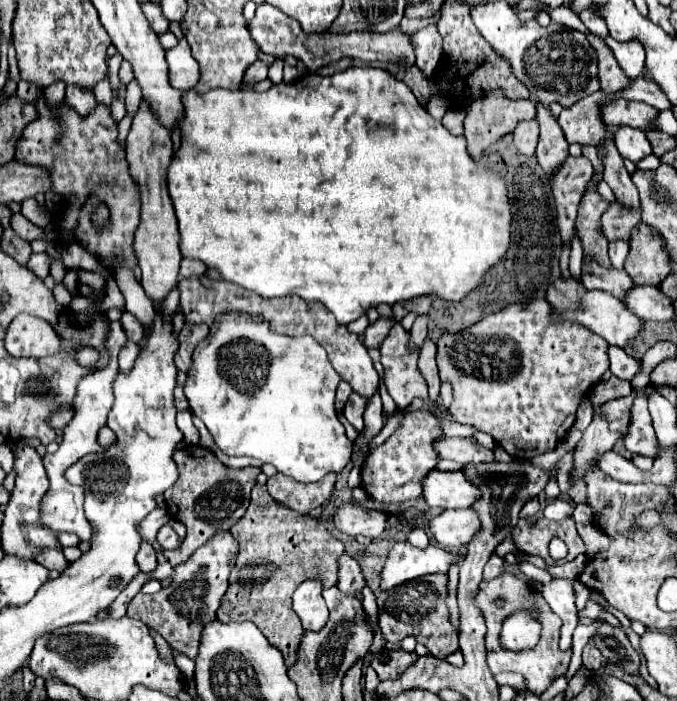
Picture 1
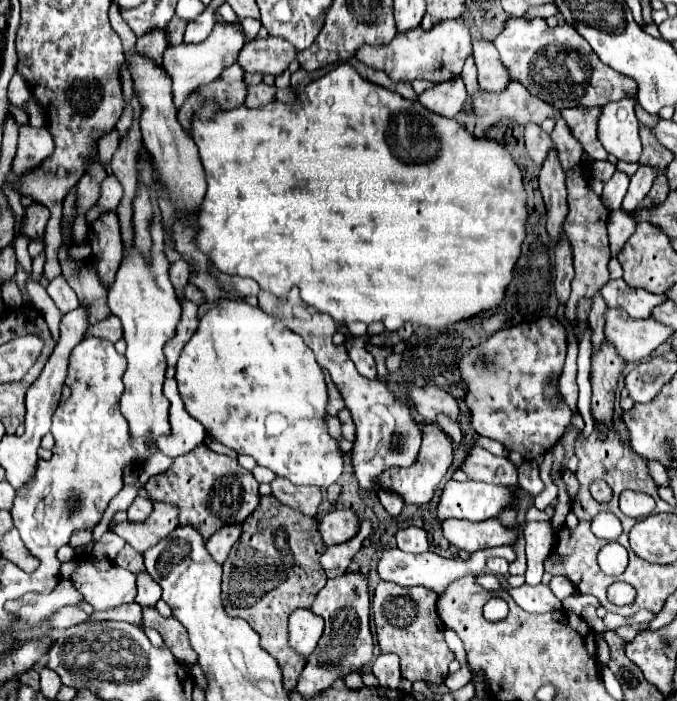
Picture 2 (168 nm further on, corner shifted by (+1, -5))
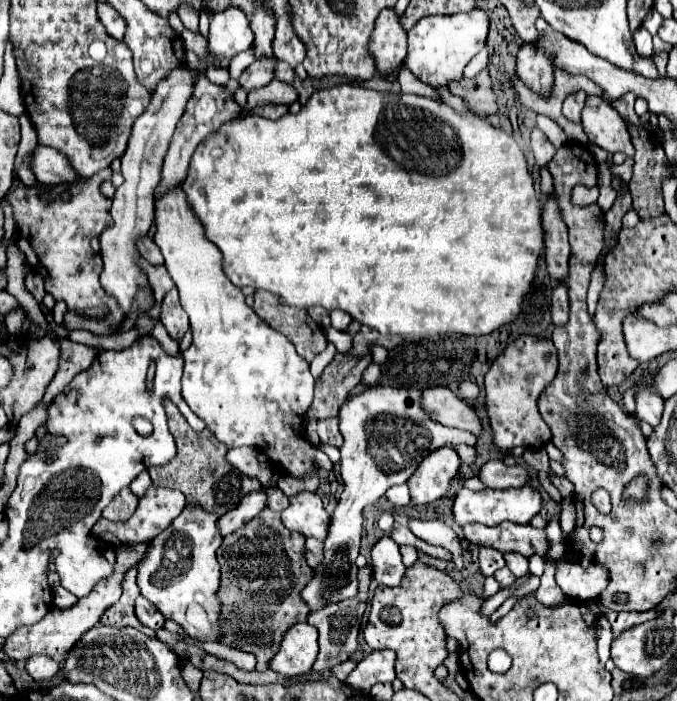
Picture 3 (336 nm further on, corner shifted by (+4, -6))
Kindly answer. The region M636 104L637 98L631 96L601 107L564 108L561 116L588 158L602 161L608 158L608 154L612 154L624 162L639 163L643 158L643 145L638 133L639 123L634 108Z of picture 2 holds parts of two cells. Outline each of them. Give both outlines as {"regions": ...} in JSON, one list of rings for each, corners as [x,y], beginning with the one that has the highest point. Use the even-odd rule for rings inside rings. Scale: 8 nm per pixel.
{"regions":[[[[634,96],[601,106],[597,137],[608,154],[624,162],[641,162],[643,145],[639,136]]],[[[574,107],[561,110],[561,116],[570,127],[572,135],[580,142],[588,158],[594,161],[606,160],[609,156],[597,137],[600,111],[601,107]]]]}

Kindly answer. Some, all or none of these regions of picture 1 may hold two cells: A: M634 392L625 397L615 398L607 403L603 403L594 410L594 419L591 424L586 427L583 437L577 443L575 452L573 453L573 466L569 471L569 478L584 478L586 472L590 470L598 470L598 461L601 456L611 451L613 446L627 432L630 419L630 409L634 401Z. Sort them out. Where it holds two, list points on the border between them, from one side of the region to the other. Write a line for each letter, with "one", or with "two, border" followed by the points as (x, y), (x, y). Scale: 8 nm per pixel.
A: two, border (594, 416), (601, 415), (607, 421), (607, 426), (611, 430), (617, 430), (622, 435)

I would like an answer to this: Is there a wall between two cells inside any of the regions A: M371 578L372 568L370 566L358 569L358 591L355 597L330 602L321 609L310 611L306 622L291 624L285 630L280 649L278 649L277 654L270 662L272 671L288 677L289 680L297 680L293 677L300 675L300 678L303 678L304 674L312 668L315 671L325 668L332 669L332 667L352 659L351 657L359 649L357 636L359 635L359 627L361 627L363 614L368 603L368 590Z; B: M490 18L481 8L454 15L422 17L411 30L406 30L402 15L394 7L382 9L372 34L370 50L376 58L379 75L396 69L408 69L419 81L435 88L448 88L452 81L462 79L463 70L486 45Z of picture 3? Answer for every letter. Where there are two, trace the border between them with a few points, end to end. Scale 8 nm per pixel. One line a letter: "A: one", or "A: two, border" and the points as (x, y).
A: two, border (306, 622), (311, 624), (317, 632), (318, 651), (312, 662), (312, 667)
B: two, border (408, 30), (407, 54), (399, 68)

